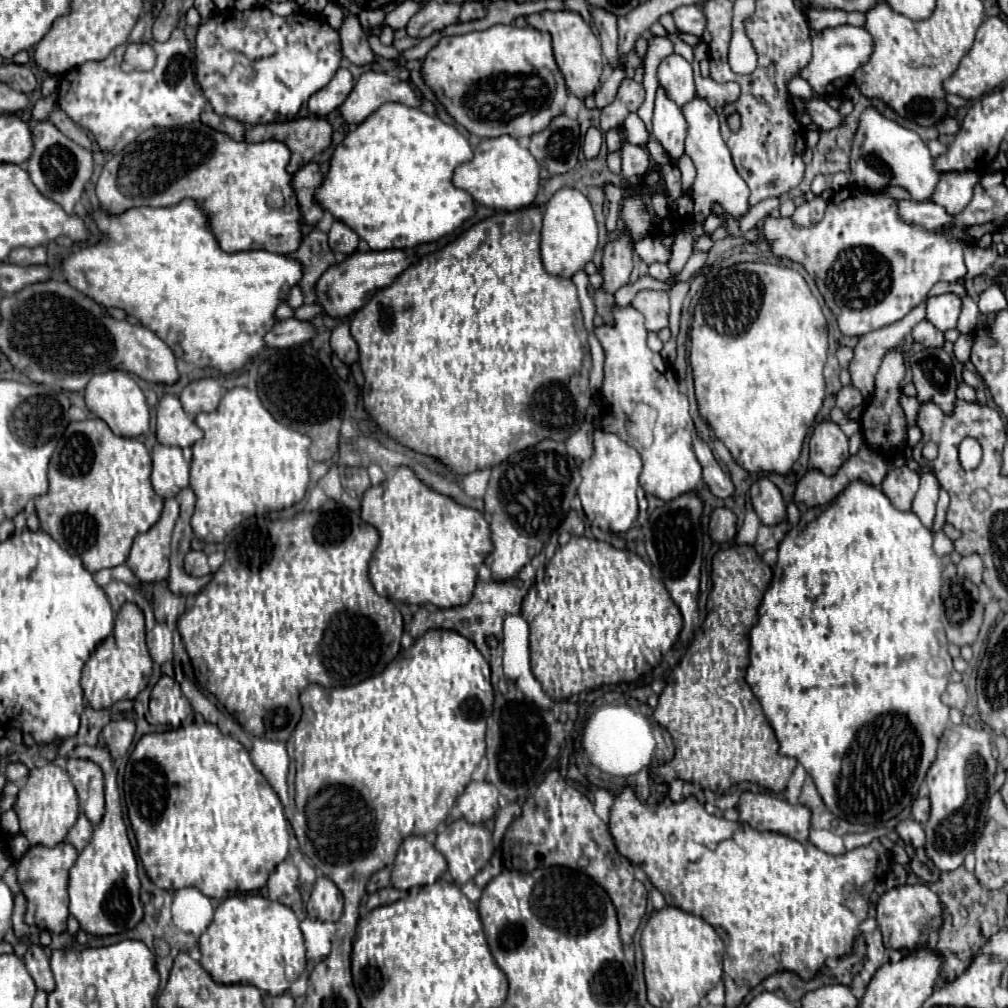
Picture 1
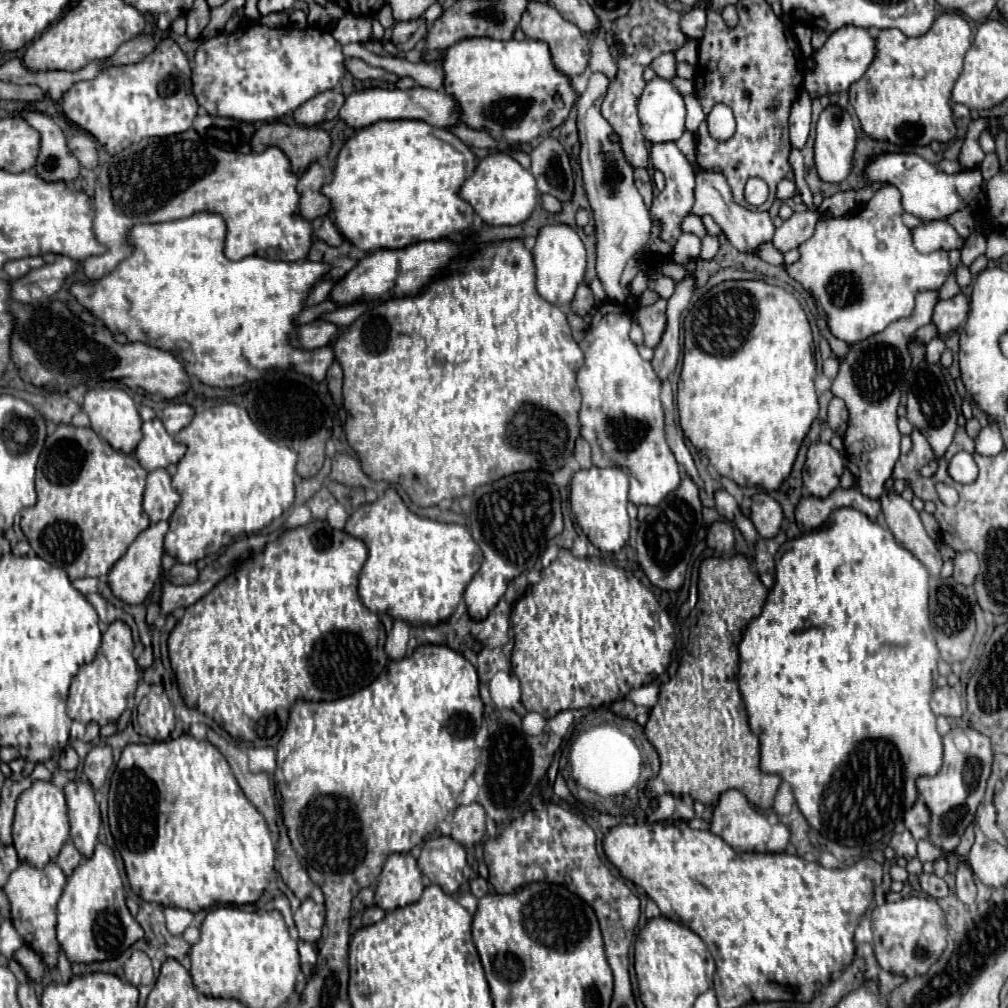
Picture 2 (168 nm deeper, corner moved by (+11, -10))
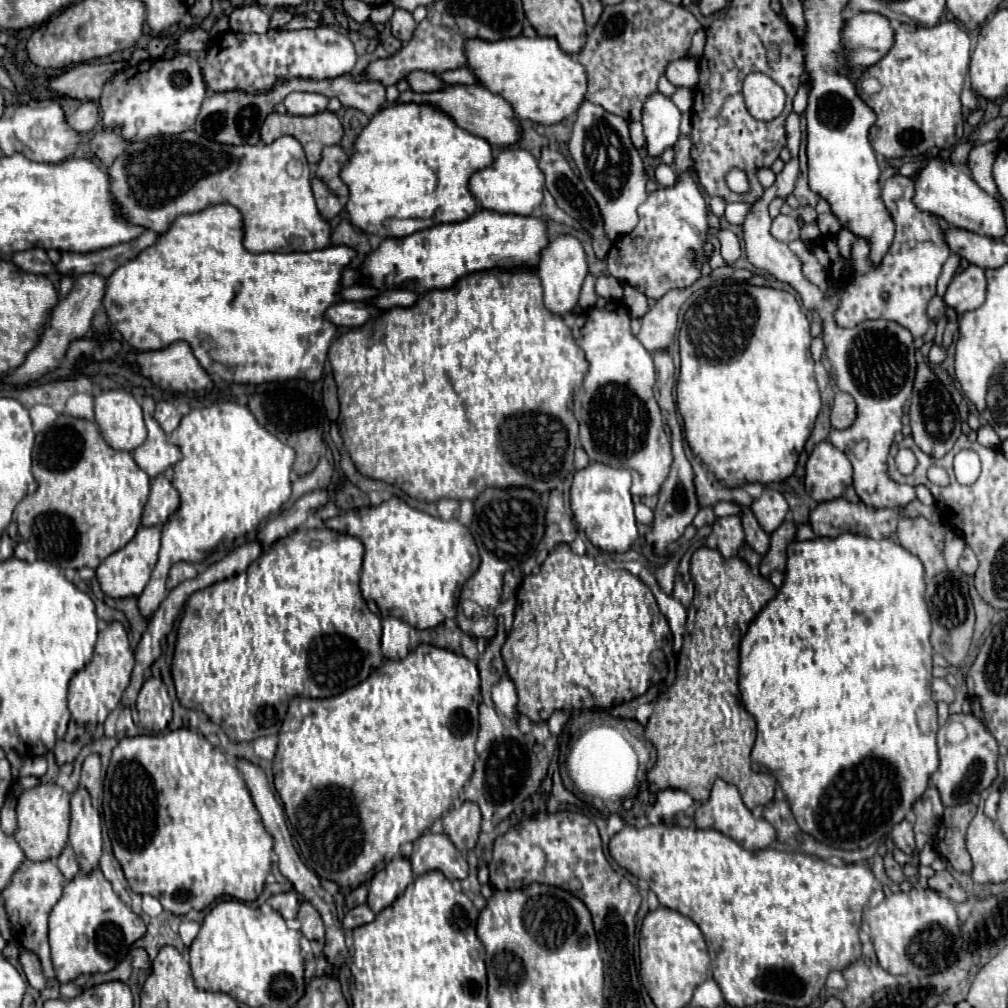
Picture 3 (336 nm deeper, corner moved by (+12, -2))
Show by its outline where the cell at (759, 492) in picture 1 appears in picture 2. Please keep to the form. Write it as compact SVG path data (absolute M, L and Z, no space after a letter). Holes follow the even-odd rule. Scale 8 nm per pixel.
M758 492L752 496L750 510L752 510L750 518L762 538L774 538L780 532L784 512L782 512L780 504L774 498L770 498L766 492Z

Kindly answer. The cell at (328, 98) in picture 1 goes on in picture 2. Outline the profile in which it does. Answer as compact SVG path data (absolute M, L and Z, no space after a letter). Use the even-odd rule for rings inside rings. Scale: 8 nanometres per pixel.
M328 90L304 102L300 108L296 108L294 120L296 124L302 124L302 126L316 126L322 122L330 122L338 116L338 110L342 108L342 104L344 104L344 96L336 90Z

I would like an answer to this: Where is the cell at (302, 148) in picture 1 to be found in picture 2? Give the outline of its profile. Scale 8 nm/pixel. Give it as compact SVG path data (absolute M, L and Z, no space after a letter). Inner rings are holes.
M270 122L256 130L252 136L252 150L264 152L270 146L278 146L292 162L296 174L304 174L312 162L326 156L332 140L322 128L308 126L288 126L282 122Z

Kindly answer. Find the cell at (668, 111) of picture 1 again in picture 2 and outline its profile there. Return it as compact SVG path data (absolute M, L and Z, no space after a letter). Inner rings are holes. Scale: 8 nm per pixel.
M674 142L668 144L654 144L650 150L650 158L656 170L660 170L666 176L666 188L652 200L650 206L650 220L654 224L660 226L660 238L664 242L668 242L670 246L676 244L678 236L682 234L682 220L686 218L686 214L692 210L694 206L694 170L690 166L690 162L684 158L684 154L676 148Z

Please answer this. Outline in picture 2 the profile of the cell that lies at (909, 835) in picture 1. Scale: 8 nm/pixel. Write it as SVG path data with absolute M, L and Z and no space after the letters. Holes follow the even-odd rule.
M908 830L892 836L892 848L894 848L898 858L910 860L916 856L916 840L912 838L912 834Z

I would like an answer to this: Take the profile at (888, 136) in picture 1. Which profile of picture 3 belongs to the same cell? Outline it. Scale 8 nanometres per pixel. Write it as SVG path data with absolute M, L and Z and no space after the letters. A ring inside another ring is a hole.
M929 158L915 174L913 178L915 182L915 196L913 196L913 204L919 210L931 212L935 216L945 218L951 226L957 228L965 228L971 232L977 232L981 236L989 236L989 238L1001 238L1007 228L1005 228L1005 218L1003 218L1003 208L1001 204L987 196L971 178L971 174L967 174L965 168L955 166L951 162L943 162L941 158Z

